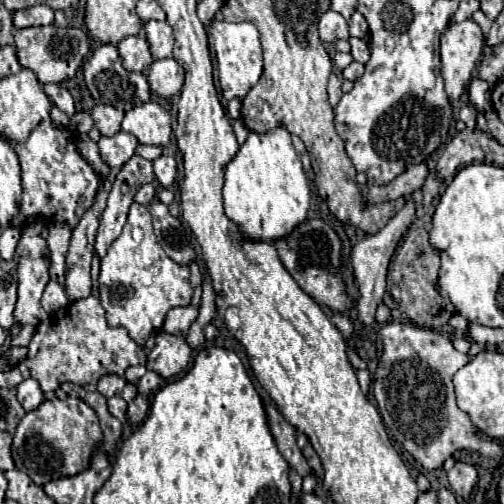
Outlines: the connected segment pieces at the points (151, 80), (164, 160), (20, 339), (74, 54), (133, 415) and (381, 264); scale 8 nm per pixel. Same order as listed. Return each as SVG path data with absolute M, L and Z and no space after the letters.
M174 58L154 60L148 68L148 84L156 96L170 98L184 84L184 68Z
M160 156L154 160L154 174L162 186L174 184L176 170L178 170L178 164L176 164L176 158L172 156Z
M26 324L20 328L20 331L12 340L10 340L10 344L14 346L14 344L28 344L30 340L32 340L32 336L34 335L34 326L30 326L30 324Z
M30 26L22 28L14 34L14 44L16 44L16 56L24 68L30 68L42 84L60 84L76 76L76 72L82 68L88 52L92 50L90 46L90 36L86 30L76 28L76 26Z
M138 394L130 404L128 404L128 420L130 420L130 424L140 424L144 418L146 418L146 414L148 414L148 400L142 396L142 394Z
M408 200L404 204L404 208L378 232L378 234L372 234L372 236L366 236L362 238L352 254L350 254L350 262L352 262L352 268L354 268L354 278L356 278L356 284L358 284L358 290L360 290L360 298L358 298L358 304L356 304L356 310L358 310L358 316L356 320L362 324L362 326L372 326L374 324L374 314L376 314L376 308L378 304L382 302L382 296L386 292L386 272L388 272L388 264L390 264L390 258L400 242L400 238L406 234L406 230L416 222L416 204L412 200Z

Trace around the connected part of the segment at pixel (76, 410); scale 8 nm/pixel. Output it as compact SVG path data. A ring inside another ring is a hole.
M80 398L46 400L28 412L16 426L12 458L18 470L26 472L36 484L46 484L58 476L74 476L88 466L94 446L102 440L98 416Z

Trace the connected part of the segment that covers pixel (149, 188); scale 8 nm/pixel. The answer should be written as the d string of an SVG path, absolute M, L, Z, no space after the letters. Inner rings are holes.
M144 184L138 192L136 192L136 196L134 196L134 202L138 202L138 204L150 204L152 200L154 200L154 196L156 196L156 192L154 192L154 186L152 184Z

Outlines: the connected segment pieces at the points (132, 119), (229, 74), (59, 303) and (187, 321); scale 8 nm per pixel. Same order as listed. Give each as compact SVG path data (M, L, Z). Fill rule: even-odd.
M150 102L126 112L122 130L134 134L140 144L166 146L172 134L172 118L158 102Z
M214 20L210 26L210 40L216 52L218 62L218 80L222 88L222 96L226 100L232 98L244 98L260 80L262 76L262 46L258 38L258 30L252 22L226 22L226 20Z
M50 280L50 282L46 284L46 288L44 288L44 294L42 294L42 306L44 306L50 314L54 314L54 312L58 312L60 308L64 308L66 304L68 304L66 292L62 290L62 286L60 286L58 282Z
M184 306L184 308L172 308L166 314L166 322L164 322L164 332L168 334L176 334L176 336L186 336L190 324L196 320L198 316L198 308L194 306Z

